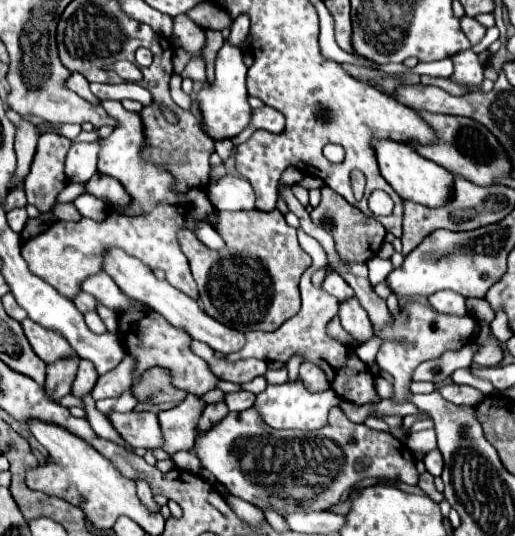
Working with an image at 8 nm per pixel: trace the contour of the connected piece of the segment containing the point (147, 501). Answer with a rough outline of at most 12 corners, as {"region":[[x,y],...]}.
{"region":[[136,481],[138,499],[150,513],[158,513],[160,505],[154,505],[154,495],[144,481]]}

